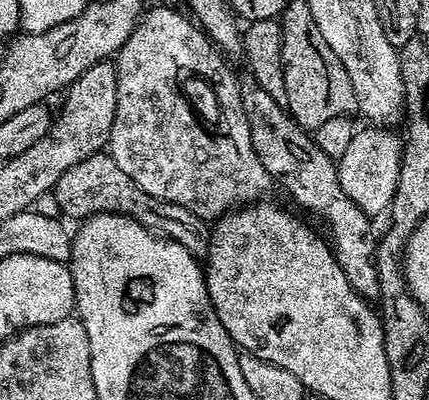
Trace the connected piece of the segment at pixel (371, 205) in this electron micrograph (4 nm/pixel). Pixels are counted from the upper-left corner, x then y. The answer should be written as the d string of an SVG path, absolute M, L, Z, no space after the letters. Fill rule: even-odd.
M387 126L360 127L355 133L353 142L349 142L345 154L337 161L341 190L365 213L375 218L378 212L386 213L393 202L393 194L397 190L397 178L401 170L401 154L403 145L400 137L394 136Z

